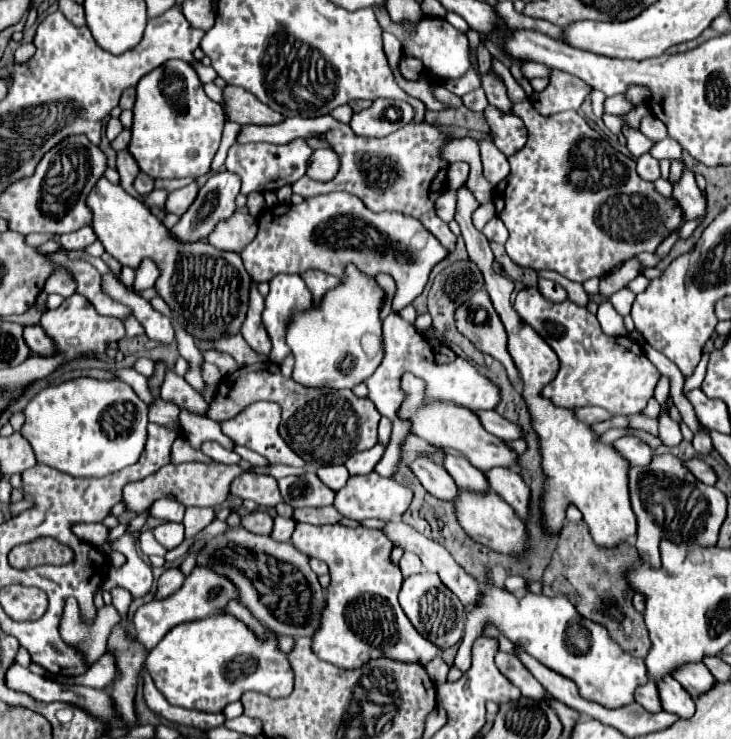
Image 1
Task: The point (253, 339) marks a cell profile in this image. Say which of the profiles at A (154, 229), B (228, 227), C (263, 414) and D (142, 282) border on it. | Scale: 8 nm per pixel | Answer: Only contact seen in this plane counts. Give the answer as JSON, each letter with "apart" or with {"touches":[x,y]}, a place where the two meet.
{"A":{"touches":[247,308]},"B":"apart","C":"apart","D":"apart"}

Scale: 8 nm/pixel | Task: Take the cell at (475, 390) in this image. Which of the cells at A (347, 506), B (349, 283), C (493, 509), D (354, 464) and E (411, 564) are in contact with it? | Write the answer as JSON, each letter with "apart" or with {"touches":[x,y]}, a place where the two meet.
{"A":{"touches":[381,474]},"B":{"touches":[383,352]},"C":"apart","D":{"touches":[380,459]},"E":"apart"}

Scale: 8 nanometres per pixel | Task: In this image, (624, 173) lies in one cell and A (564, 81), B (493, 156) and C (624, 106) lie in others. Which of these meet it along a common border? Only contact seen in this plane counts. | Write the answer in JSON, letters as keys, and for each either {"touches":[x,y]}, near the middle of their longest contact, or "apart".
{"A":{"touches":[551,114]},"B":{"touches":[509,168]},"C":"apart"}

